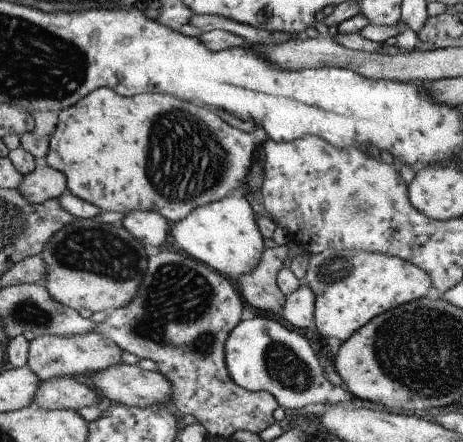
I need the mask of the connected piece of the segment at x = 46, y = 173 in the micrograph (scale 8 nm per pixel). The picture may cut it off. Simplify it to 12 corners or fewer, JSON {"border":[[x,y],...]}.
{"border":[[46,163],[24,175],[17,189],[29,202],[58,199],[66,174]]}

